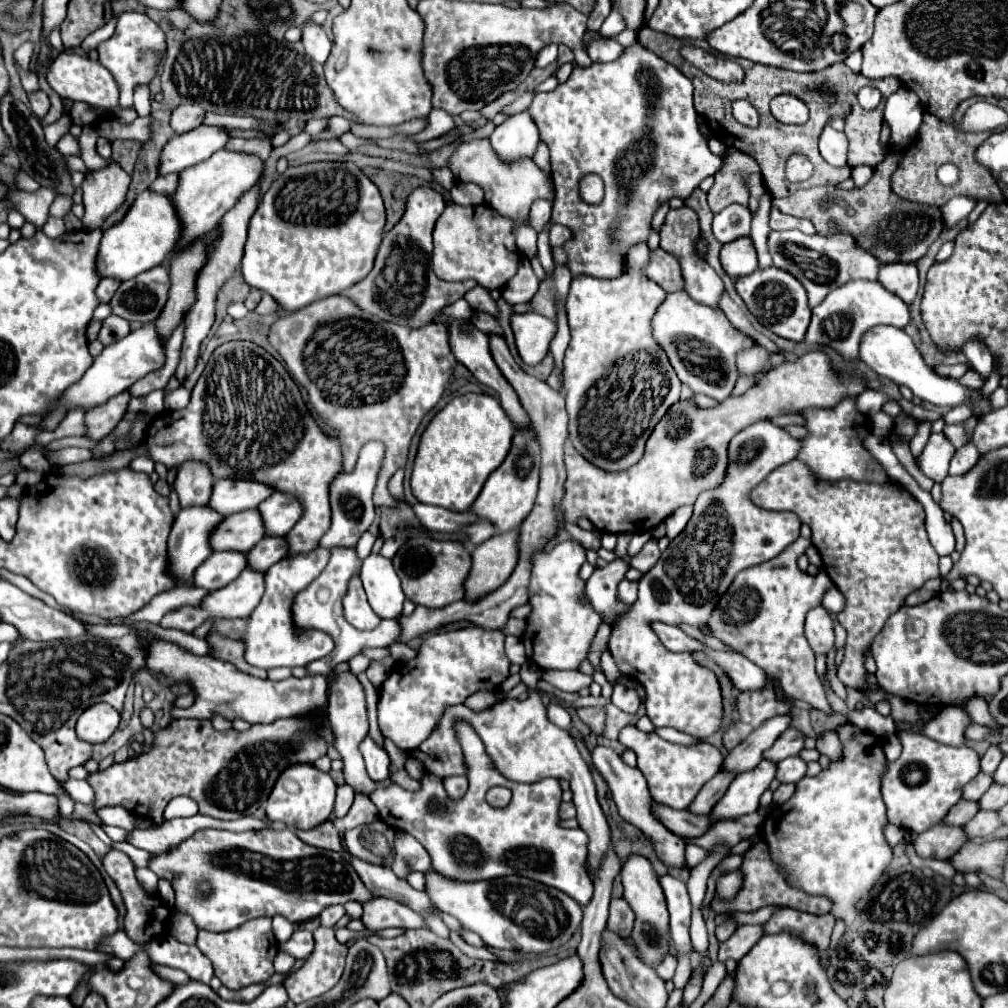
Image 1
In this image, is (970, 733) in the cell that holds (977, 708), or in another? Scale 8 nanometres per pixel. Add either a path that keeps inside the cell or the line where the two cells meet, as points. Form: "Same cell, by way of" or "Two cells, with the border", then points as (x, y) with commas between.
Two cells, with the border (972, 723), (990, 727), (990, 729), (994, 731)

